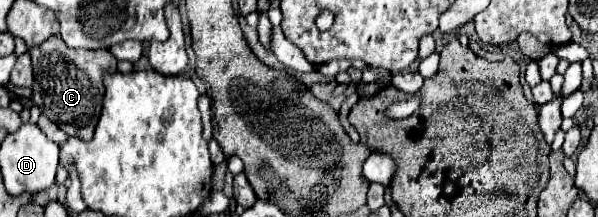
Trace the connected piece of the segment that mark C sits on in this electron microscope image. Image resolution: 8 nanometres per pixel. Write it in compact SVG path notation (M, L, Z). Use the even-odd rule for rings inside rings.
M61 37L47 39L43 45L31 49L29 55L35 73L33 103L67 135L77 135L83 141L93 139L103 103L103 75L117 65L117 59L107 49L69 49Z

